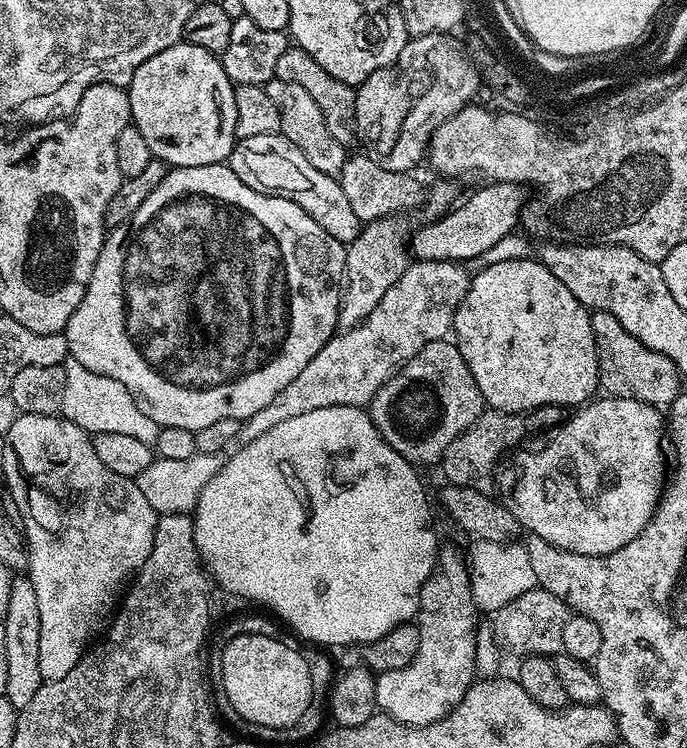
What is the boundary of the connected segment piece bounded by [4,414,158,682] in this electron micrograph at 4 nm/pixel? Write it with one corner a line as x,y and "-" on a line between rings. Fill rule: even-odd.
20,414
15,418
4,436
4,480
8,483
6,492
13,496
21,512
22,535
28,550
26,575
34,586
34,594
38,594
38,618
42,622
38,670
42,670
47,682
66,678
89,651
87,640
109,623
112,607
117,607
130,578
150,558
158,514
138,490
135,479
102,466
98,454
94,454
92,436
74,422
59,414

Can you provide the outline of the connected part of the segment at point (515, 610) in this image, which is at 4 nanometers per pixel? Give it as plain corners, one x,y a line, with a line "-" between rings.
539,586
526,594
518,594
514,602
502,606
494,614
490,627
496,643
505,653
513,652
516,658
525,656
555,657
562,649
562,630
570,615
568,605
554,594

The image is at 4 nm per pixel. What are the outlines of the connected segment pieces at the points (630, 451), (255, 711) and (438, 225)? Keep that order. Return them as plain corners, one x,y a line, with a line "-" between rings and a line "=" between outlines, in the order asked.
605,395
604,400
600,399
593,399
591,402
577,407
573,411
576,412
573,416
571,413
564,423
555,425
551,429
553,431
552,437
541,448
536,448
533,452
516,450
505,455
501,459
494,477
494,488
499,499
508,507
510,514
514,514
514,518
519,522
521,529
525,533
538,538
546,538
546,542
550,542
562,550
570,550
574,554
586,554
587,556
609,556
614,554
614,550
622,550
622,546
626,546
626,542
634,542
634,538
638,538
638,534
642,534
646,522
650,522
650,518
654,514
654,510
659,504
666,487
666,472
664,476
664,448
666,452
665,413
657,405
638,402
632,398
617,398
617,396
=
242,634
227,641
220,652
220,682
228,704
248,726
257,724
267,728
289,728
301,723
312,704
312,668
296,648
291,648
279,635
=
500,182
477,187
469,200
461,199
451,210
424,224
410,236
410,252
417,261
454,260
466,262
471,257
485,254
490,246
517,231
526,207
525,189
518,184

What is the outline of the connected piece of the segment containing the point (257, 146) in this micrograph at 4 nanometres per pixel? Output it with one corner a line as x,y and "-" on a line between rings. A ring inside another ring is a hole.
280,132
258,134
255,138
237,140
226,163
230,171
235,174
236,179
241,180
246,188
258,190
261,196
277,196
289,204
297,204
301,212
306,213
309,220
313,220
316,227
321,228
333,242
347,246
352,243
354,238
358,238
362,221
358,218
358,214
354,214
354,210
350,210
350,202
346,198
346,194
342,194
339,179
322,174
320,170
314,170
314,166
310,166
310,162
302,154
302,150
298,150
298,146
294,146

